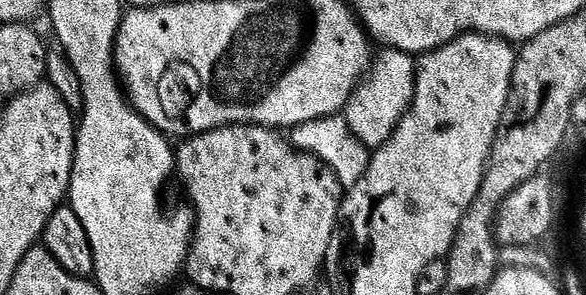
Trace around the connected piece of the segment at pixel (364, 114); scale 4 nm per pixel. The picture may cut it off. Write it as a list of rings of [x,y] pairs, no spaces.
[[[382,49],[373,56],[368,70],[363,74],[344,108],[344,118],[350,132],[364,145],[379,144],[391,134],[414,99],[416,63],[407,52]]]

